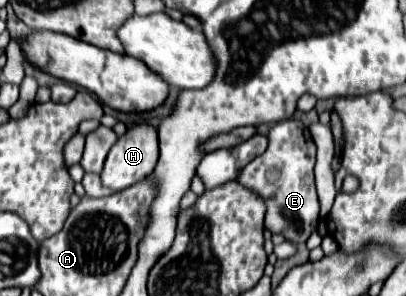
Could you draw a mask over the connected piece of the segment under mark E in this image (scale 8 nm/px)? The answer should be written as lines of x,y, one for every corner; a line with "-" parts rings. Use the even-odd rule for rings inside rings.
286,119
288,123
276,123
268,133
268,149
252,163
248,163
238,183
248,189
254,189
262,199
266,199
266,219
264,225
272,233
282,233
287,240
299,244
305,243
318,227
318,195
314,185
314,163
316,163
316,145
304,123
298,119

